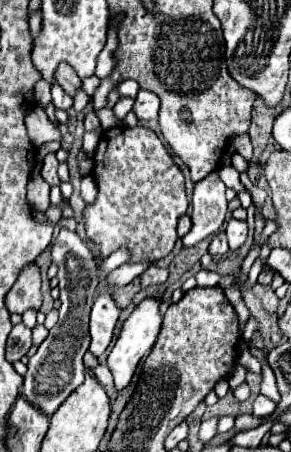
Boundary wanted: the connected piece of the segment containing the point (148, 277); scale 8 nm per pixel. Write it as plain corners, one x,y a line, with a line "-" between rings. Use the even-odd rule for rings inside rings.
149,264
149,268
139,276
139,280
141,280
141,286
147,288
149,284
161,284
161,282
165,282
167,274
169,274
167,268
159,268
157,264

